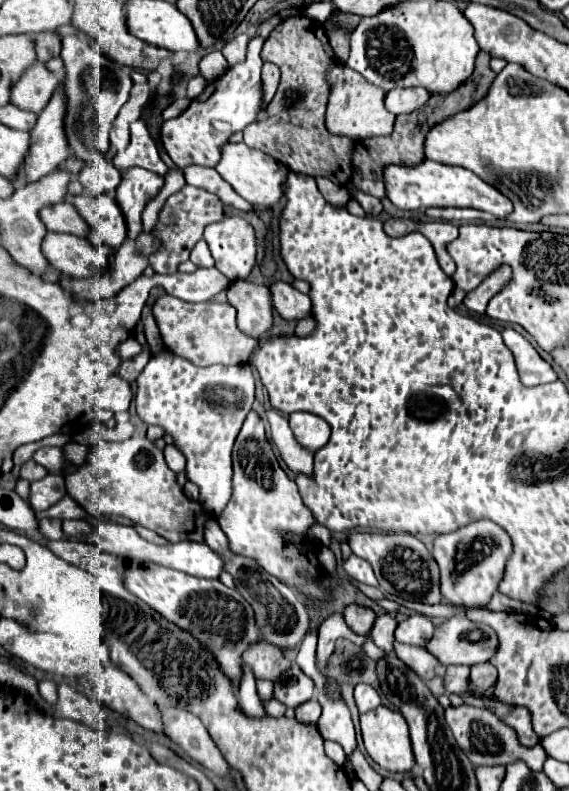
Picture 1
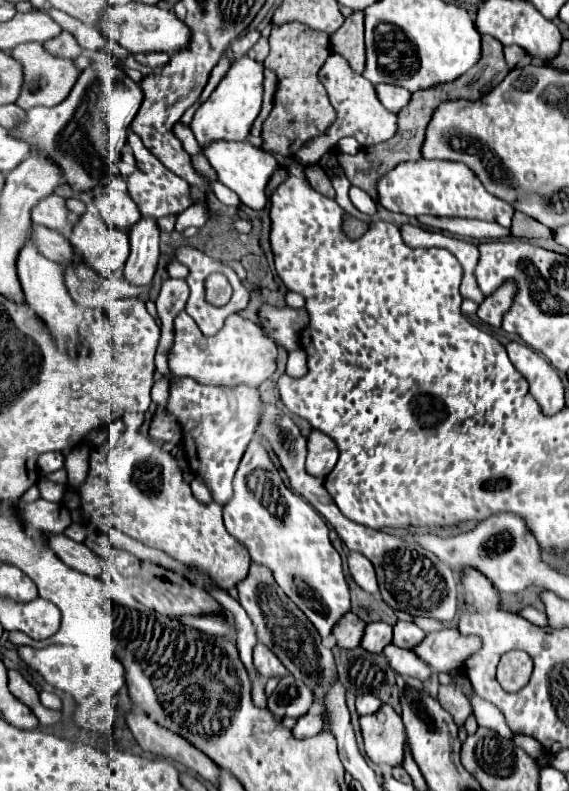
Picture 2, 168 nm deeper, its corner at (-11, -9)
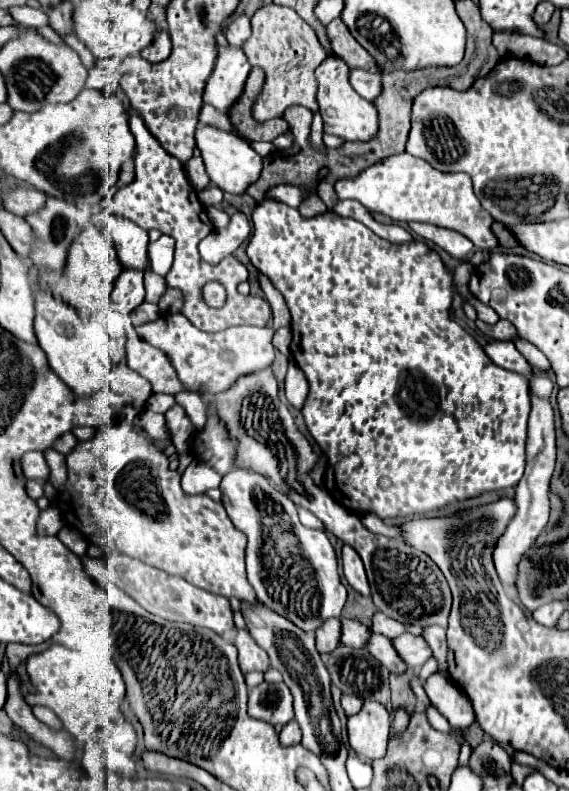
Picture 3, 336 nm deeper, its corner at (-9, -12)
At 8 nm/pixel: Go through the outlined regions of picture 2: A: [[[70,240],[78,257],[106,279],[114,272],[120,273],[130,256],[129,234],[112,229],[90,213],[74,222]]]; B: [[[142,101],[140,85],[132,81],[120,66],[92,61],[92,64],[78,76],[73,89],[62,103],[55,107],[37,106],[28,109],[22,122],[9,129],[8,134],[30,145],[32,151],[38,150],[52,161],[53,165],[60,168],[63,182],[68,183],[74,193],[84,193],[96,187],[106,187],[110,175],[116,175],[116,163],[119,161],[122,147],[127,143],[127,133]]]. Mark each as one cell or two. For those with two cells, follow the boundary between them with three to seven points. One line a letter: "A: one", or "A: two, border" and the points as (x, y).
A: one
B: one

